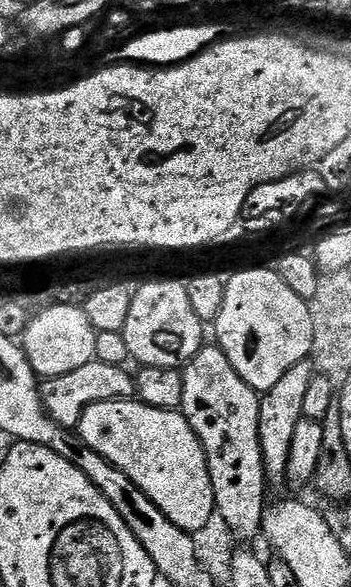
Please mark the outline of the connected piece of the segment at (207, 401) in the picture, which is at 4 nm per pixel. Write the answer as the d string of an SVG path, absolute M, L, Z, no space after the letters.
M218 345L202 347L181 372L184 381L181 413L203 446L215 490L215 510L240 540L258 536L263 529L263 498L269 492L259 436L260 392L241 381L237 369L229 365L229 357Z

